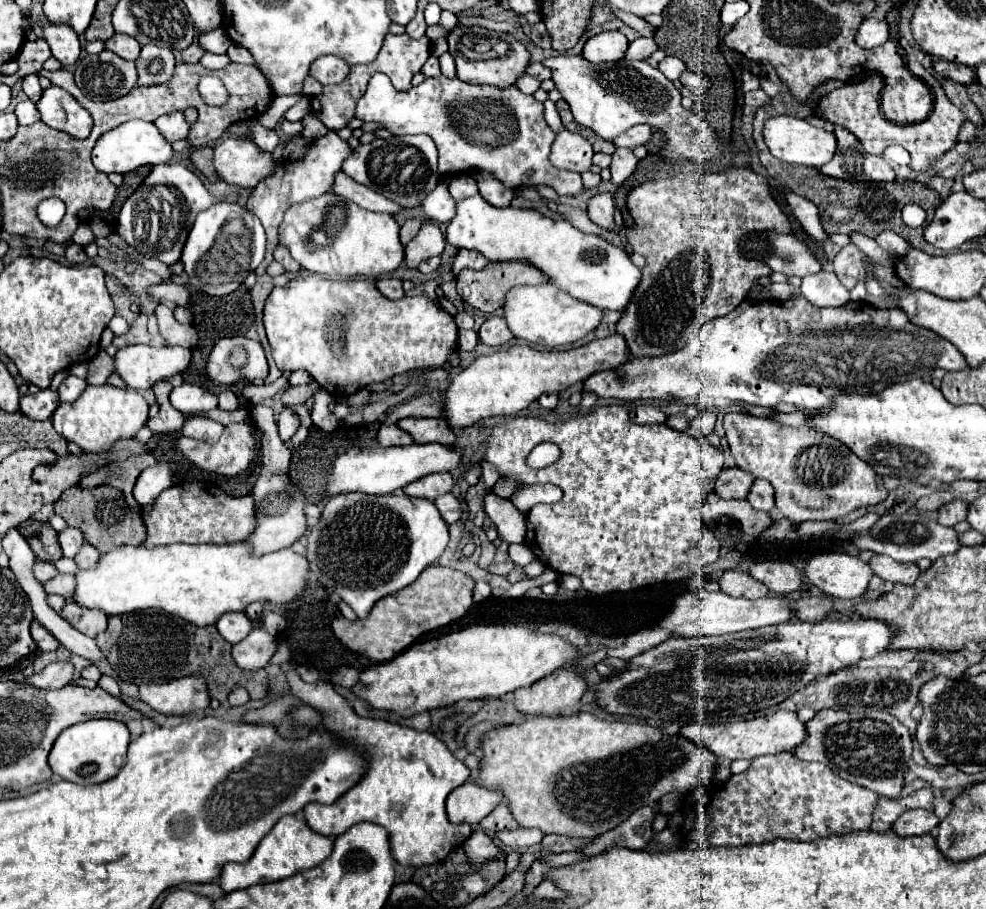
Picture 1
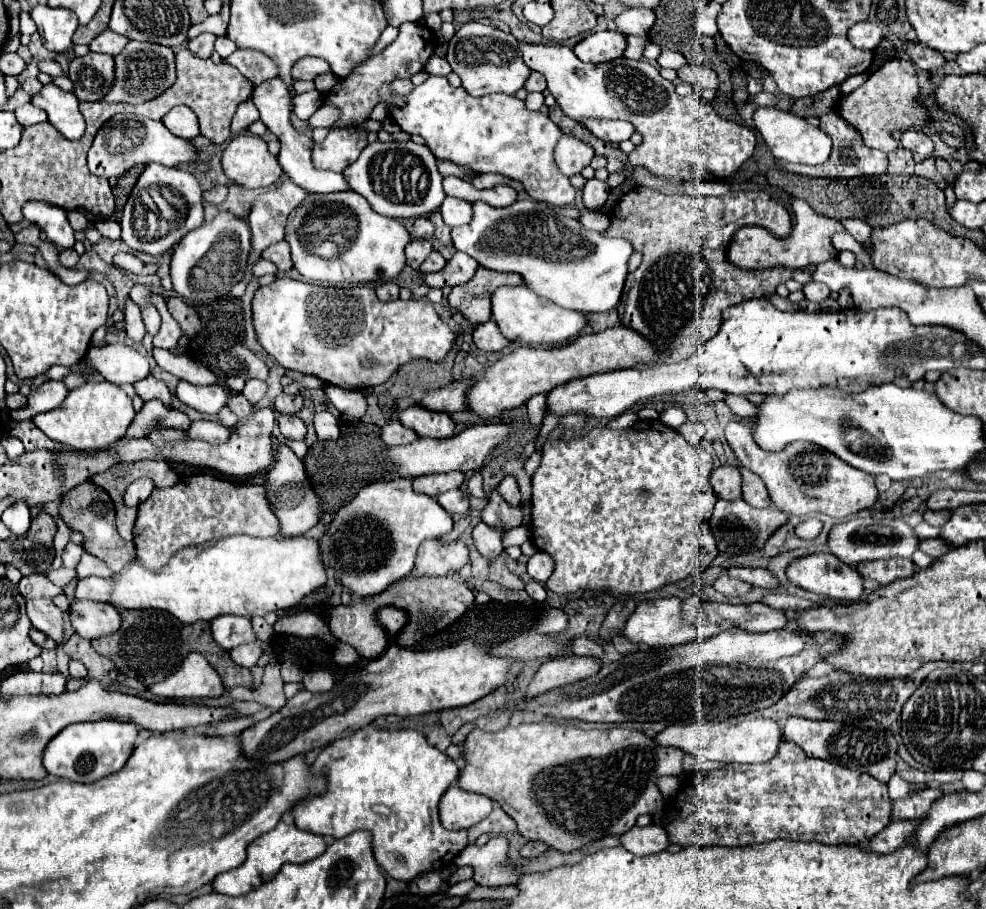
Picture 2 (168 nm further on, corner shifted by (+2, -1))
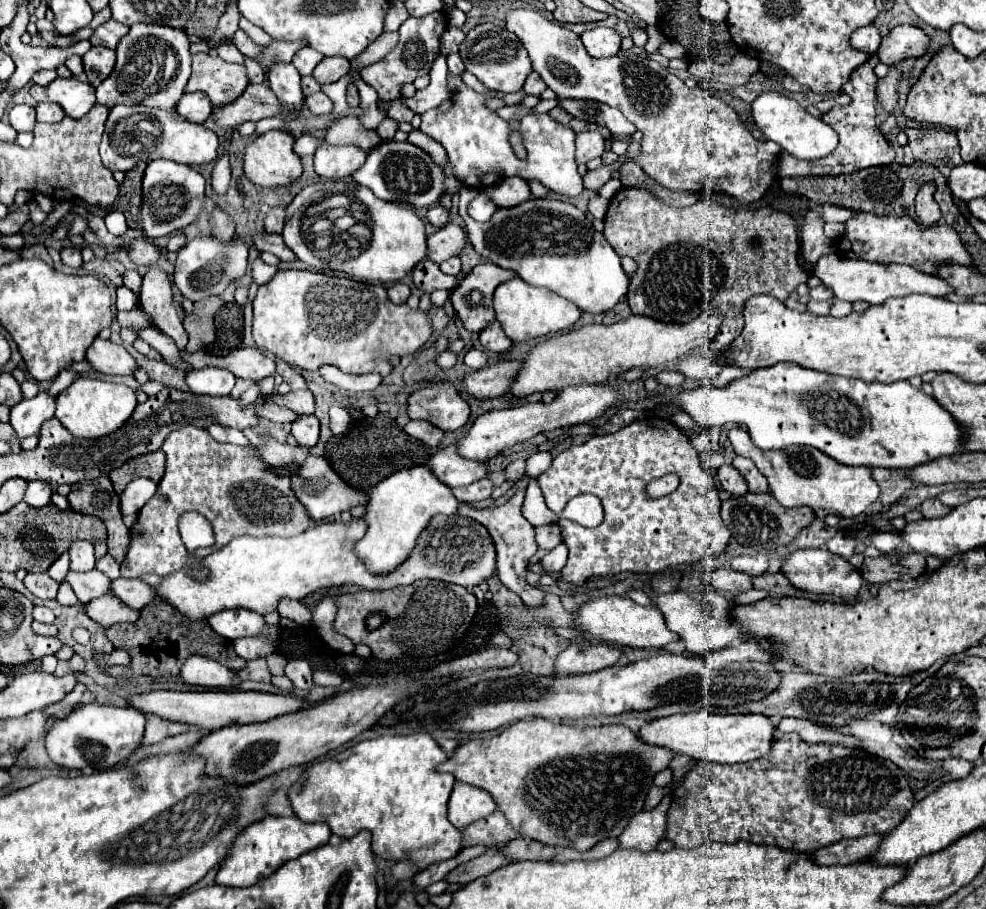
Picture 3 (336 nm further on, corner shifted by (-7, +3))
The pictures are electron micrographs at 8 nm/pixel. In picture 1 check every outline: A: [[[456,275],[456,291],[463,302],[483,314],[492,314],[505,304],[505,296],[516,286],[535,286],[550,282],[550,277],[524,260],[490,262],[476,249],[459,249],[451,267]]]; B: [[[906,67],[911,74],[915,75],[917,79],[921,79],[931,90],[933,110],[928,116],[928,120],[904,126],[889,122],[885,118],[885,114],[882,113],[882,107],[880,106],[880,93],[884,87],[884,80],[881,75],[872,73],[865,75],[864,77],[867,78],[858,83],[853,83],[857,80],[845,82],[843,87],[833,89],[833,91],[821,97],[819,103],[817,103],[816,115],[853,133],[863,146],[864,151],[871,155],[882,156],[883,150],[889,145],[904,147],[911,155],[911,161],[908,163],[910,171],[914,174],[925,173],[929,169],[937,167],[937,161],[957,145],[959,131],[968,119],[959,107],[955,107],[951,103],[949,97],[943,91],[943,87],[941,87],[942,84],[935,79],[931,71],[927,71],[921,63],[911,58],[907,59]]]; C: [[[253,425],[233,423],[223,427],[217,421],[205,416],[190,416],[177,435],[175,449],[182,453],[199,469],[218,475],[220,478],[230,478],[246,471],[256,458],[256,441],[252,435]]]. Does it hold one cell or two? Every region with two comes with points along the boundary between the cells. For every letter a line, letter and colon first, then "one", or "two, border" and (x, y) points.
A: two, border (489, 262), (478, 269), (465, 267), (456, 275)
B: one
C: two, border (224, 427), (222, 433), (214, 442), (179, 435)

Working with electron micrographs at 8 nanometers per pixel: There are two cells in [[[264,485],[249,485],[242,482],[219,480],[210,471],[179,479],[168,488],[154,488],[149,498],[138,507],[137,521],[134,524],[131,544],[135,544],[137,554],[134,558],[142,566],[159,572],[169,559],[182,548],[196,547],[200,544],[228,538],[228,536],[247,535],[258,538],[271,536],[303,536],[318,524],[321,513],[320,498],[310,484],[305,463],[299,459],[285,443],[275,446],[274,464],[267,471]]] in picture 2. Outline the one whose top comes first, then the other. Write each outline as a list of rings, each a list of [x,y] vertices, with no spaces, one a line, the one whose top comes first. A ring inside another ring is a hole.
[[[285,443],[275,446],[274,464],[267,471],[265,493],[272,512],[280,522],[280,537],[303,536],[318,524],[321,513],[320,498],[310,484],[305,463]]]
[[[210,471],[179,479],[168,488],[154,488],[149,498],[138,507],[137,521],[134,524],[131,544],[135,544],[137,554],[134,558],[142,566],[159,572],[169,559],[182,548],[196,547],[200,544],[228,538],[228,536],[247,535],[266,538],[280,535],[280,522],[272,512],[264,485],[249,485],[242,482],[219,480]]]

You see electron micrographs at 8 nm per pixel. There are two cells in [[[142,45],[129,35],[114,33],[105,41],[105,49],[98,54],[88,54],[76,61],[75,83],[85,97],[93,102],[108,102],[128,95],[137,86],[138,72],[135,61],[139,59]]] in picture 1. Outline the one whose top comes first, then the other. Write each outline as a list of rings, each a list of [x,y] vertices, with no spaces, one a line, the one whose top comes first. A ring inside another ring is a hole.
[[[114,33],[112,37],[105,41],[105,48],[113,51],[122,59],[137,61],[141,54],[142,45],[129,35]]]
[[[104,49],[76,61],[75,83],[93,102],[108,102],[128,95],[137,86],[138,72],[134,61],[122,59]]]

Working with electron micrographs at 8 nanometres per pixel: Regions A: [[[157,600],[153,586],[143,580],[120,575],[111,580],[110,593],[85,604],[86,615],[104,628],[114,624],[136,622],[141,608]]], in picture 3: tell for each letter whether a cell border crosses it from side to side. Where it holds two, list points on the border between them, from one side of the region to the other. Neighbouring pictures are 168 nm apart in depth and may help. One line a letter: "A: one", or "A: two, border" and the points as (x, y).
A: two, border (110, 593), (125, 603), (140, 611)

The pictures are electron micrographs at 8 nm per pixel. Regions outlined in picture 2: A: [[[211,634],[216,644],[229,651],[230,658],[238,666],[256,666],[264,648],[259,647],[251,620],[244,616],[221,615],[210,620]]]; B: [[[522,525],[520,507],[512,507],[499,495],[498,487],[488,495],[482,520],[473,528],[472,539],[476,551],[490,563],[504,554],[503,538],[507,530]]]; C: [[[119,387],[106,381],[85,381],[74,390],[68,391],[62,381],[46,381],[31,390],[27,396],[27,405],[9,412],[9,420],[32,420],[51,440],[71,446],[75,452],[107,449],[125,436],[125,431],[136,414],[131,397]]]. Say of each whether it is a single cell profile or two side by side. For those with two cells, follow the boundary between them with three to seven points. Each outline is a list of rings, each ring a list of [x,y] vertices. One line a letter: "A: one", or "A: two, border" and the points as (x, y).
A: two, border (258, 643), (242, 643), (229, 651)
B: two, border (482, 521), (494, 526), (506, 530)
C: two, border (68, 391), (58, 405), (35, 415), (31, 419)

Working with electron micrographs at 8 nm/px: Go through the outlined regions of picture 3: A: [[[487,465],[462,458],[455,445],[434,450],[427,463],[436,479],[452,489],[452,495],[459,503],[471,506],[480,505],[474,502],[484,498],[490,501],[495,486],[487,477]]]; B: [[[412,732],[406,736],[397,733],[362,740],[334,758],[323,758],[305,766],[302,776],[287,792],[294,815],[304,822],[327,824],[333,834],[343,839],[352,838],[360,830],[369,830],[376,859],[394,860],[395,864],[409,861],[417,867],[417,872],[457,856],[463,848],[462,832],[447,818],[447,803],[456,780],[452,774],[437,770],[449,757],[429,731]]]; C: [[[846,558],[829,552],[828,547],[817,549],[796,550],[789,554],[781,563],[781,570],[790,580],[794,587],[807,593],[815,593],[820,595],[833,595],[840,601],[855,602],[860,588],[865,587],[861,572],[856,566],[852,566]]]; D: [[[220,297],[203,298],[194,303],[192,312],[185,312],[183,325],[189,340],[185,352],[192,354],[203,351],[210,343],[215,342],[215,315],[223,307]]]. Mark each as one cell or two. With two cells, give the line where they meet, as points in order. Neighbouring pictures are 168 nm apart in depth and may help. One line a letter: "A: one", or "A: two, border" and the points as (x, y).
A: two, border (486, 477), (484, 476), (465, 485), (450, 488)
B: one
C: one
D: one

